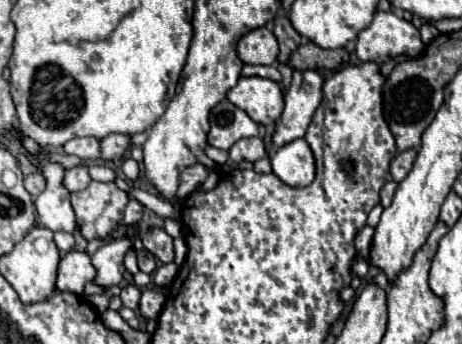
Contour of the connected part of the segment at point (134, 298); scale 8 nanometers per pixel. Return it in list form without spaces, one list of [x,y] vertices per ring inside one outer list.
[[[124,286],[122,288],[122,294],[120,294],[124,306],[132,308],[132,310],[138,310],[138,304],[140,304],[140,290],[136,286]]]

